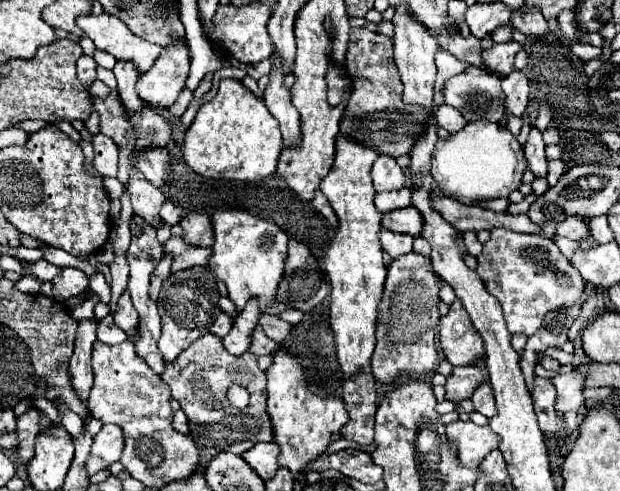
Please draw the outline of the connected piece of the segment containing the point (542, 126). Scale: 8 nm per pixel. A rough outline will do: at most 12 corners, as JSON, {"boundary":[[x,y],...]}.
{"boundary":[[542,100],[534,126],[541,132],[551,122],[551,106]]}

